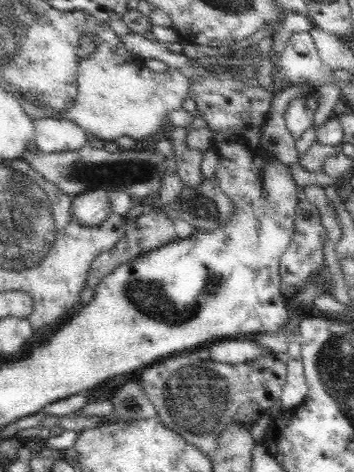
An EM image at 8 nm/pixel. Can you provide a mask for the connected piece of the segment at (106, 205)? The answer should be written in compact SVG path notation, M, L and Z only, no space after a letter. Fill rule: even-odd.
M89 189L77 194L72 199L71 213L81 225L98 227L112 214L108 192L103 189Z

